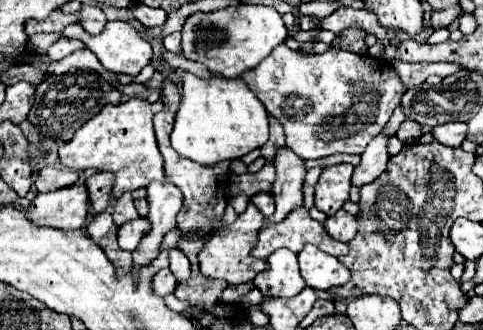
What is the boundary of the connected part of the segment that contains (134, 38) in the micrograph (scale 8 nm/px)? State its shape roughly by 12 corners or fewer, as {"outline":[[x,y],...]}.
{"outline":[[107,22],[91,36],[73,24],[79,38],[115,74],[137,76],[153,48],[129,22]]}

